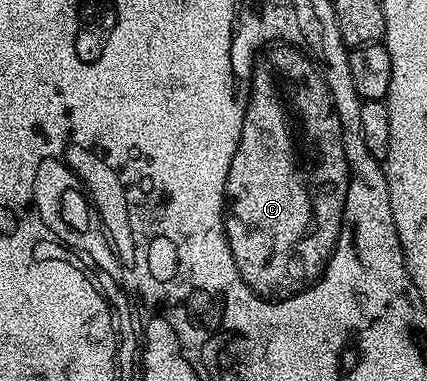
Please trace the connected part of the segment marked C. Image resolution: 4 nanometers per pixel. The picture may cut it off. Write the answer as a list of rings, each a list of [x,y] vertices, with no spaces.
[[[276,43],[257,60],[252,71],[242,135],[238,139],[234,159],[230,159],[230,171],[226,175],[224,234],[228,236],[228,246],[234,255],[238,275],[242,275],[246,287],[250,287],[251,297],[256,297],[260,305],[288,305],[288,301],[296,301],[296,297],[308,297],[308,293],[316,293],[316,289],[324,285],[324,277],[328,277],[332,261],[336,261],[336,249],[344,245],[344,225],[348,225],[348,217],[352,217],[352,181],[356,177],[356,169],[352,169],[352,157],[348,157],[348,125],[343,125],[343,121],[344,113],[340,113],[340,101],[336,101],[336,85],[332,85],[332,81],[326,81],[316,62],[304,50],[297,49],[294,45]]]

